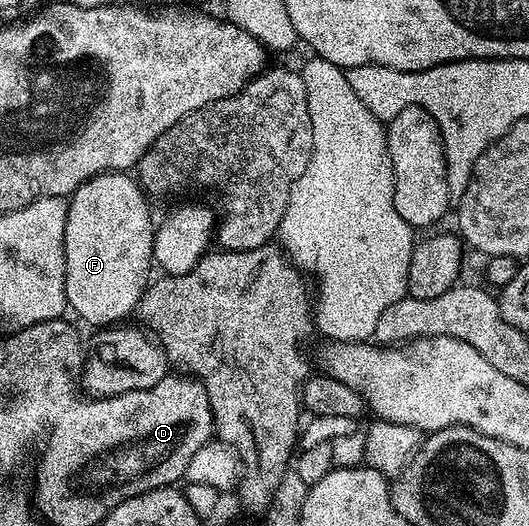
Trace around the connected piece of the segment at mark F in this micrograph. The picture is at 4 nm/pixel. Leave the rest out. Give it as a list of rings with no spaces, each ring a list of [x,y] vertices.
[[[112,171],[109,174],[99,174],[96,177],[92,177],[91,180],[83,182],[75,190],[75,192],[69,197],[67,218],[66,218],[66,230],[63,233],[63,252],[66,256],[66,294],[69,309],[72,312],[76,312],[82,319],[92,324],[94,328],[106,328],[120,321],[123,321],[131,311],[132,313],[137,309],[140,298],[147,290],[150,282],[150,268],[152,269],[154,264],[153,254],[153,236],[155,234],[155,221],[150,212],[149,199],[144,191],[141,189],[139,183],[127,173],[121,171]]]

